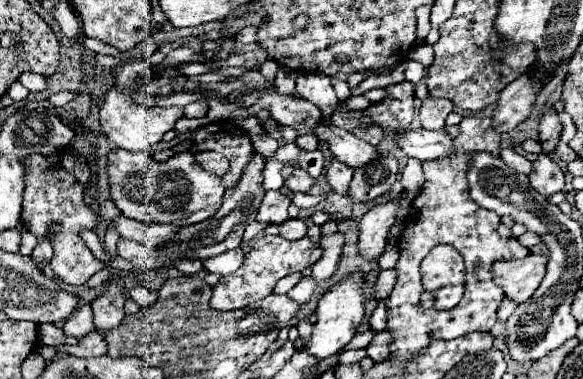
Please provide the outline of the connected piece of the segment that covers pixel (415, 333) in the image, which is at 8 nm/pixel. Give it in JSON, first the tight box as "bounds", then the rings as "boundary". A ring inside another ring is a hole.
{"bounds":[386,117,530,363],"boundary":[[[464,117],[460,123],[460,135],[454,139],[454,157],[446,161],[424,161],[424,187],[412,203],[412,211],[404,223],[400,237],[400,261],[396,265],[398,279],[386,299],[388,309],[388,331],[392,333],[390,357],[408,363],[410,357],[418,357],[426,351],[426,345],[434,339],[456,339],[474,331],[488,333],[496,323],[496,309],[504,299],[502,289],[492,281],[492,265],[508,257],[526,257],[530,251],[522,247],[516,239],[504,239],[498,235],[500,217],[494,211],[486,211],[470,197],[470,187],[466,179],[466,169],[470,167],[474,153],[492,153],[500,157],[500,133],[494,133],[490,117]],[[446,243],[458,249],[466,258],[466,283],[462,301],[450,311],[424,309],[420,307],[422,279],[420,263],[430,253],[432,247]]]}

